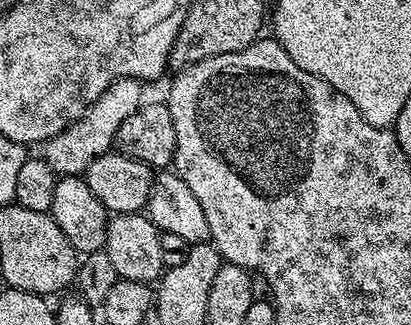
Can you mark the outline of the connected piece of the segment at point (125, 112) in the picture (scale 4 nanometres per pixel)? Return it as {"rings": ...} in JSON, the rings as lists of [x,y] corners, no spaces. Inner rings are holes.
{"rings":[[[122,77],[114,81],[96,99],[79,120],[72,125],[66,125],[60,133],[44,141],[41,145],[41,155],[53,167],[53,171],[60,175],[83,175],[86,174],[89,163],[101,155],[112,152],[117,127],[129,119],[144,104],[144,86],[133,77]]]}

